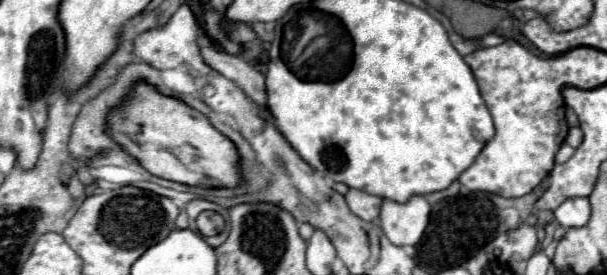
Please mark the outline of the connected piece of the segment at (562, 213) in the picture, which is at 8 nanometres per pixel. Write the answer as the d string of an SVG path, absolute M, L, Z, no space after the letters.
M568 198L554 210L554 218L564 228L584 226L590 220L590 202L588 198Z

